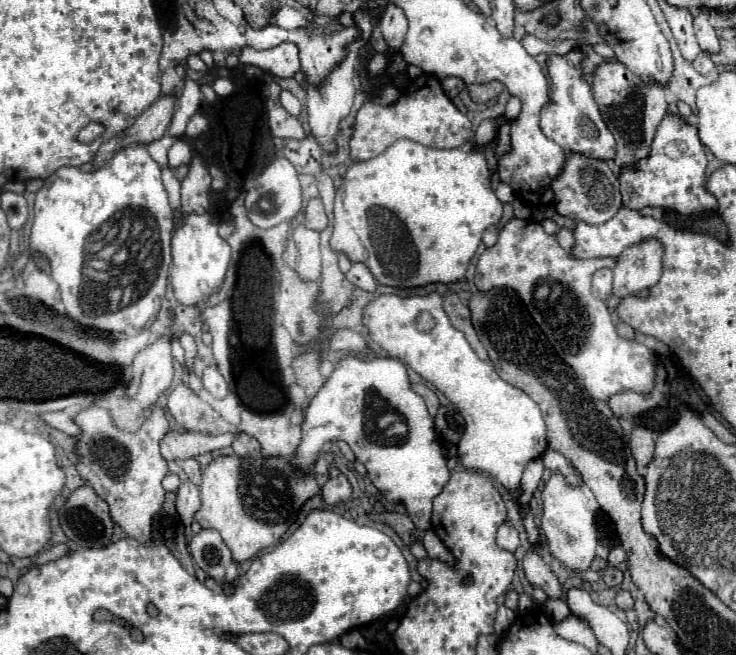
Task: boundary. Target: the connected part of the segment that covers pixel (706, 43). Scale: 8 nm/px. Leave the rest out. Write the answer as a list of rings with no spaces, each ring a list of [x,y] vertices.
[[[700,9],[694,15],[694,29],[696,29],[696,37],[698,37],[698,45],[704,53],[718,53],[720,51],[720,41],[718,35],[714,31],[714,27],[708,23],[708,11]]]

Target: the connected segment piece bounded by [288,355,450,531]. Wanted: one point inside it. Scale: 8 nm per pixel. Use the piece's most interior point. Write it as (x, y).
(369, 403)

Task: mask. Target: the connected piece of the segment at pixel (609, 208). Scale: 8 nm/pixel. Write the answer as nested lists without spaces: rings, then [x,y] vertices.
[[[570,153],[568,161],[562,169],[562,175],[552,183],[556,195],[556,211],[560,215],[572,217],[576,221],[584,221],[588,225],[600,225],[612,219],[616,211],[622,207],[622,197],[618,189],[618,177],[610,171],[606,161],[590,159],[580,153]]]

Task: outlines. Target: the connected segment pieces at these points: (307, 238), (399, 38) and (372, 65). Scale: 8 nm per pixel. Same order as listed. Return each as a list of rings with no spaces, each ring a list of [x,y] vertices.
[[[304,225],[296,227],[288,241],[286,263],[300,279],[318,281],[320,277],[320,233]]]
[[[388,3],[382,11],[378,29],[382,31],[384,39],[388,41],[390,51],[398,51],[402,47],[406,31],[408,31],[408,19],[406,19],[404,11],[400,11],[400,7],[396,7],[394,3]]]
[[[374,55],[368,63],[368,71],[370,75],[380,75],[388,65],[388,55]]]

